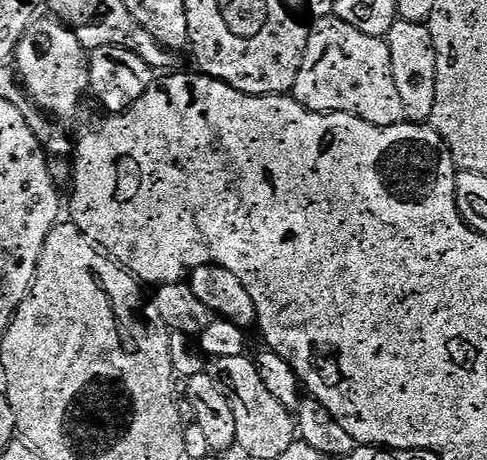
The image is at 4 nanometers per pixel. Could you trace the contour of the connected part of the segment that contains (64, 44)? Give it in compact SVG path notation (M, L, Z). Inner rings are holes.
M53 17L45 18L39 18L17 42L16 74L25 94L35 99L31 99L34 103L43 112L62 120L76 114L82 103L82 91L84 95L88 83L88 63L84 58L84 48L74 32Z

